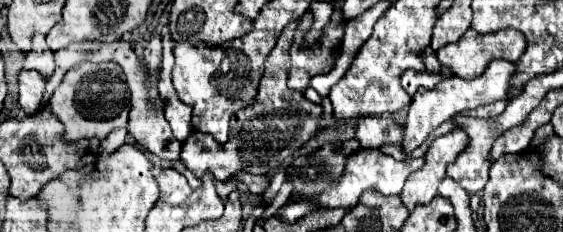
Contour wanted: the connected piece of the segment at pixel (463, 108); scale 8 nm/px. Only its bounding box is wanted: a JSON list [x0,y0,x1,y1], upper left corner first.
[400,60,516,152]

